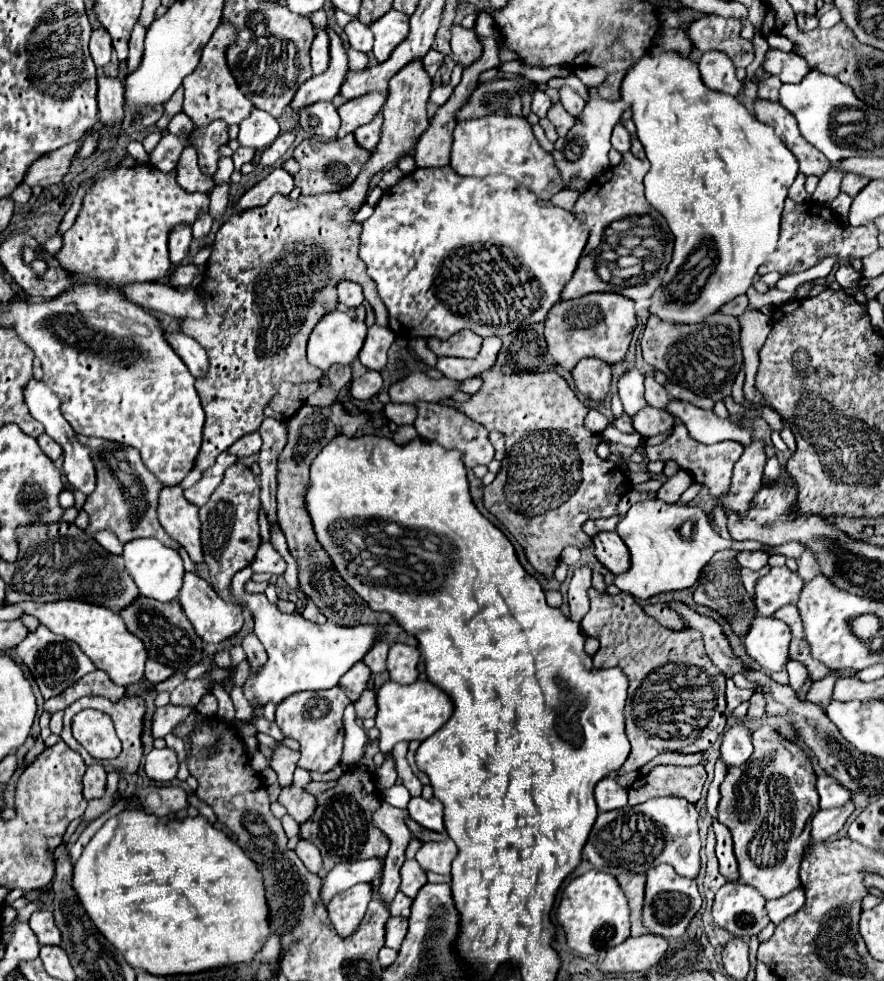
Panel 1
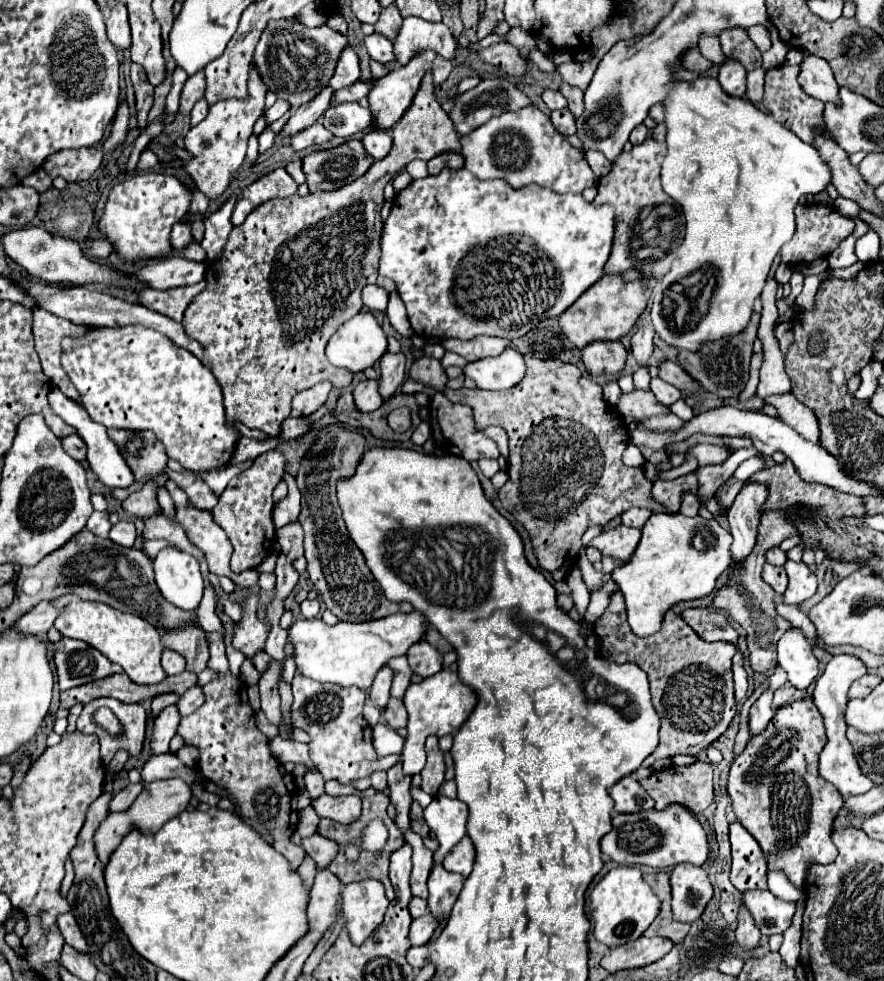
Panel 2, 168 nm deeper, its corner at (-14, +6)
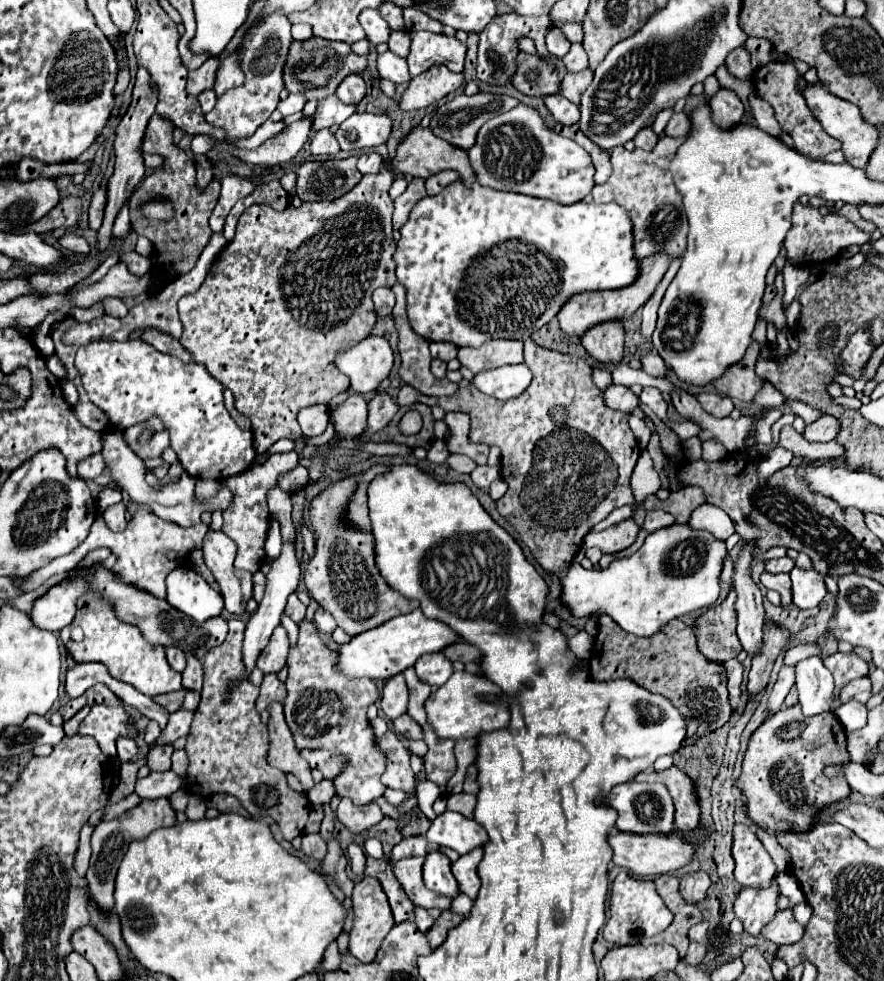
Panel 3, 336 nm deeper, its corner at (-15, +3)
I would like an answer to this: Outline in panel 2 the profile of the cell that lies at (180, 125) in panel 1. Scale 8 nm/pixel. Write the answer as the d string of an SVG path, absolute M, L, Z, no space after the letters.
M204 98L192 108L192 126L196 126L198 122L202 122L202 118L208 114L208 108L210 108L210 104Z

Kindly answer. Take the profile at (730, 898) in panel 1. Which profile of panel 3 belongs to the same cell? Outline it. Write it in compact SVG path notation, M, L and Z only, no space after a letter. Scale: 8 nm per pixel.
M779 909L775 917L763 927L761 935L777 945L789 945L803 937L803 927L795 921L793 909Z

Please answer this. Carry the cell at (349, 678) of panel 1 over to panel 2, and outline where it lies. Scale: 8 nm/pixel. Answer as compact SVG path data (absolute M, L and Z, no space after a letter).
M384 666L380 674L376 674L374 678L374 684L370 686L370 700L376 708L384 710L388 700L390 700L390 686L392 686L392 678L394 678L394 672Z

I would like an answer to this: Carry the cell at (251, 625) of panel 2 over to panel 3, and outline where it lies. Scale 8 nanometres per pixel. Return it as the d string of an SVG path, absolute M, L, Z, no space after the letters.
M279 625L267 647L259 653L259 659L257 659L257 667L263 671L263 673L279 673L279 669L285 665L287 661L287 653L289 653L289 639L287 639L287 633L285 629Z

